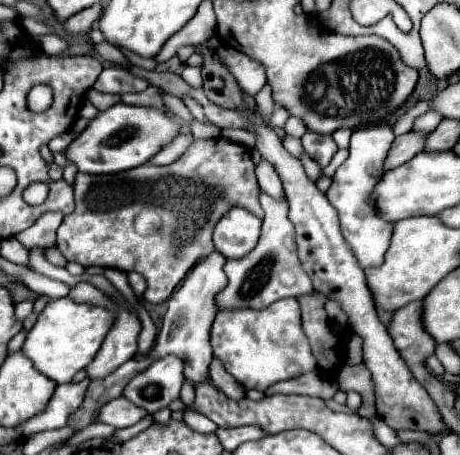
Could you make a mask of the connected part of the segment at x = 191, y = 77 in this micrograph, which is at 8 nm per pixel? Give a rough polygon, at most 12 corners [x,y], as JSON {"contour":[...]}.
{"contour":[[185,66],[181,76],[191,88],[201,88],[197,66]]}

